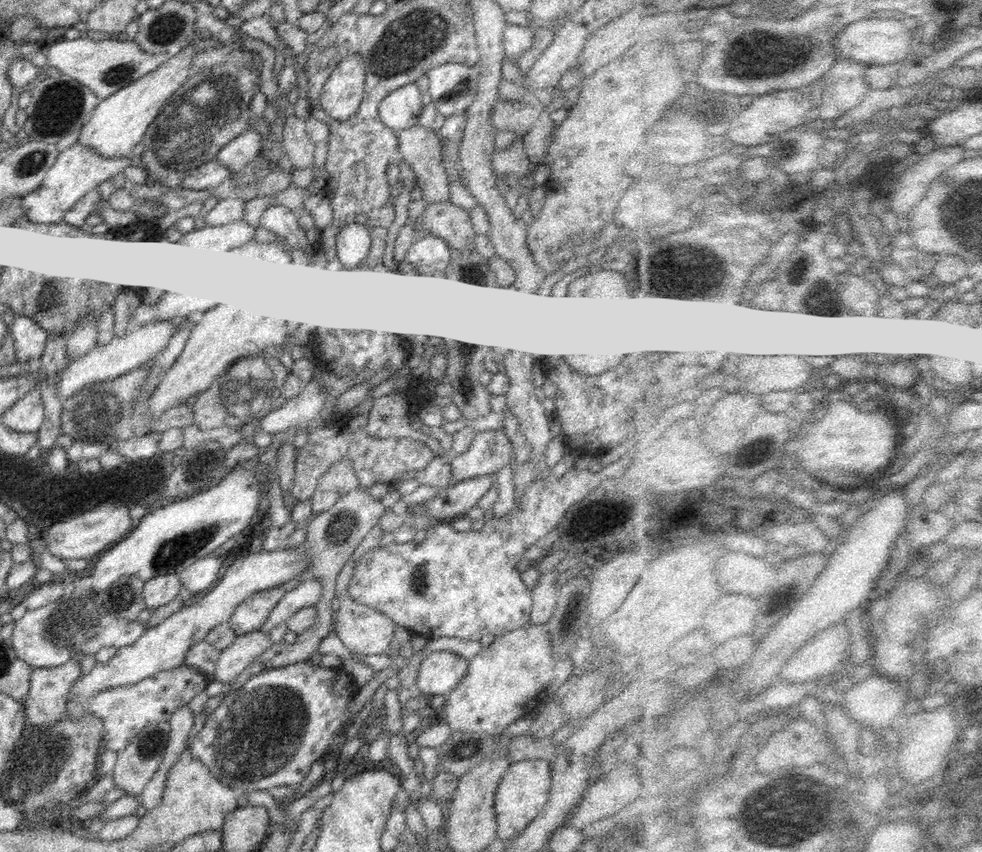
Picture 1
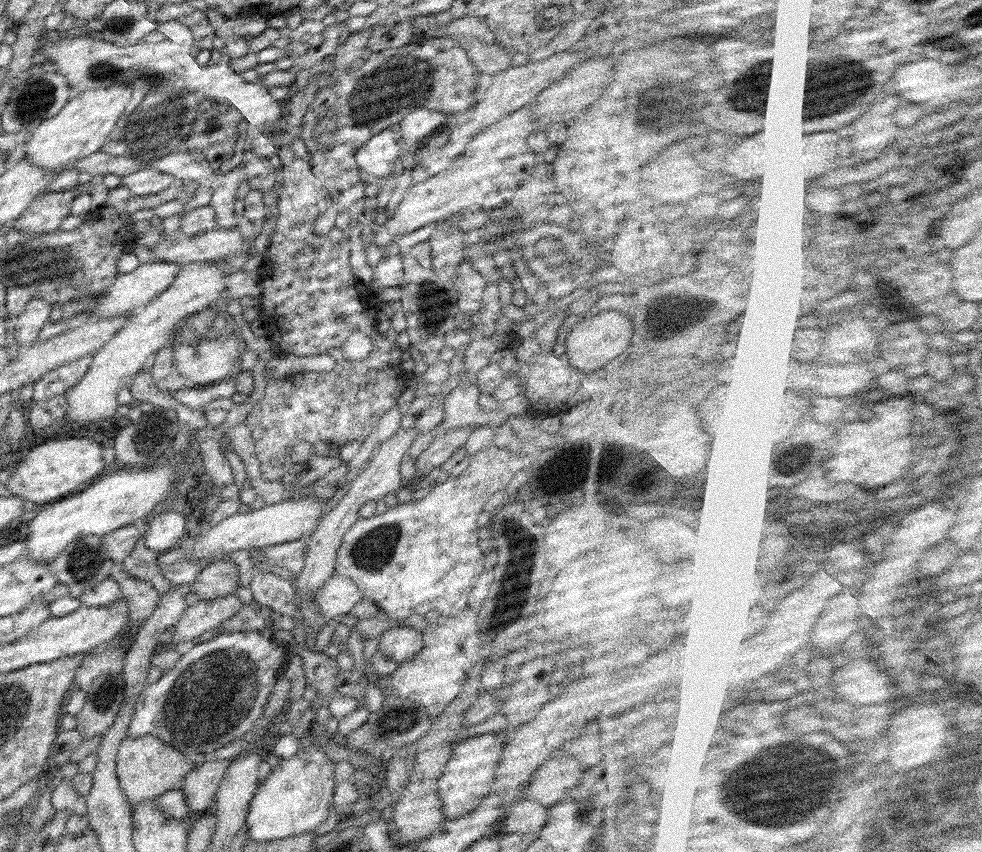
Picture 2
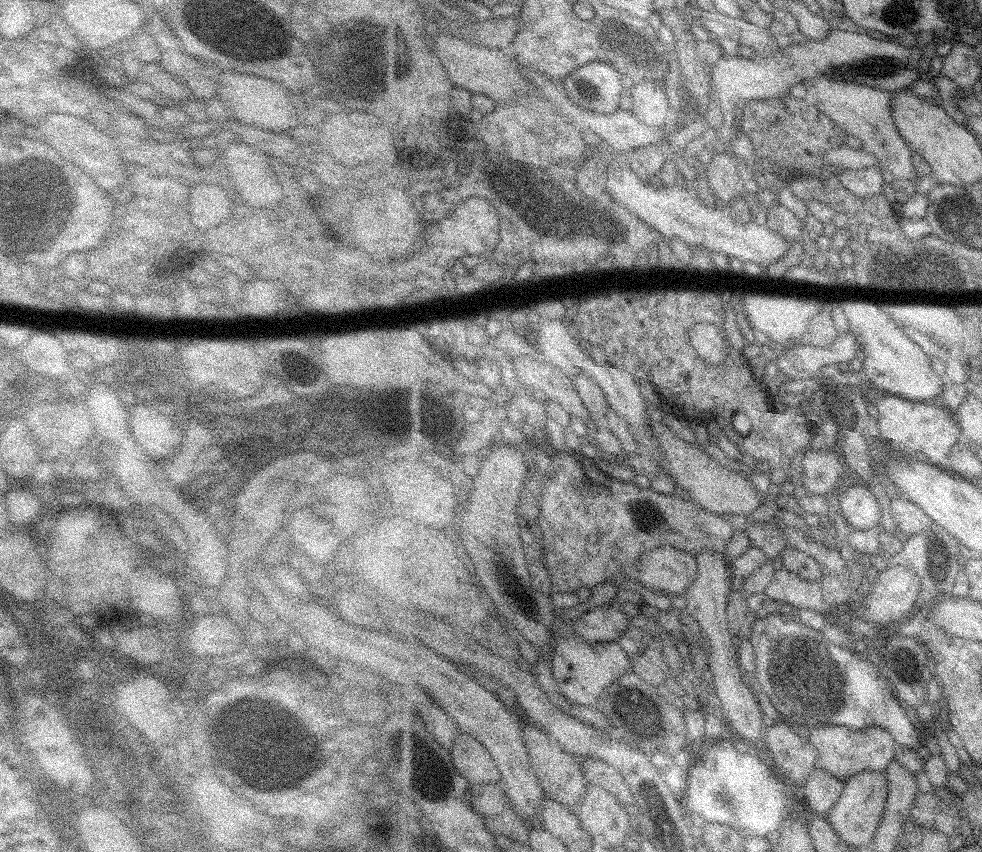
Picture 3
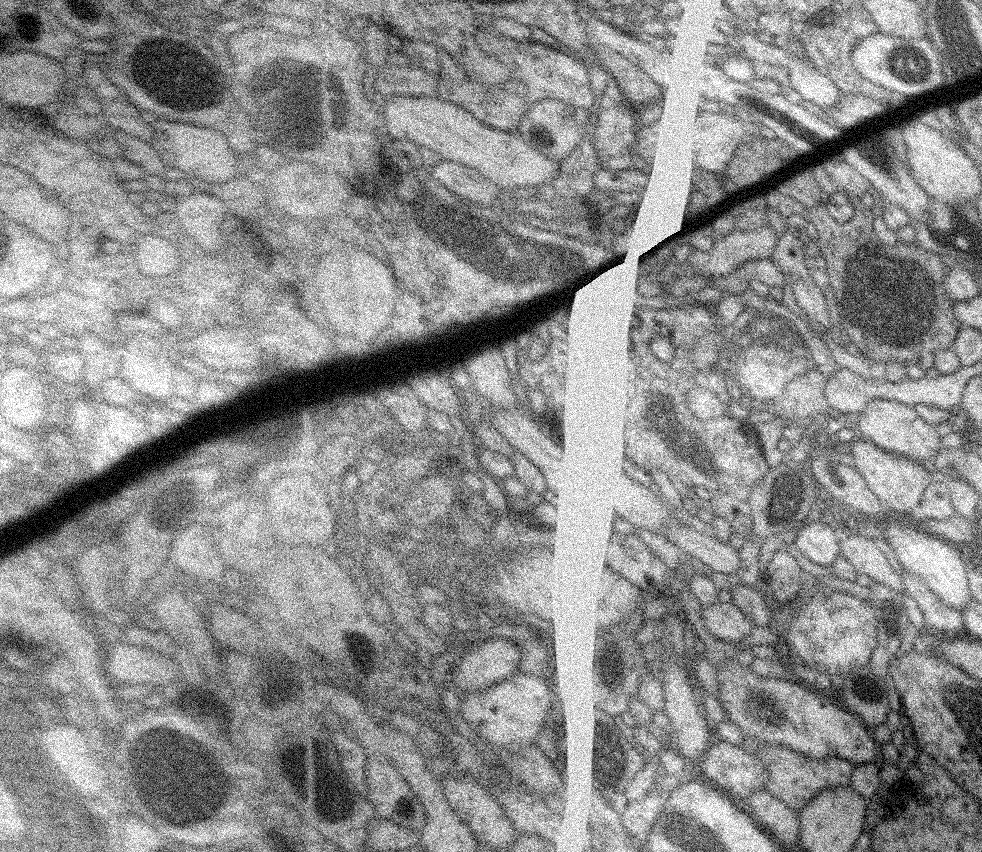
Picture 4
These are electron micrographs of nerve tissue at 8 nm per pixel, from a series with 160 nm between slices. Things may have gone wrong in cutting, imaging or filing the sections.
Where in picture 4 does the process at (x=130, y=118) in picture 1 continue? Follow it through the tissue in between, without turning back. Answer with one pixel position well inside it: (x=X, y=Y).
(x=945, y=173)

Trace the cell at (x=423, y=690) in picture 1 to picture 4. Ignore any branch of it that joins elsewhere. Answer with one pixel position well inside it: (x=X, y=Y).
(x=487, y=663)

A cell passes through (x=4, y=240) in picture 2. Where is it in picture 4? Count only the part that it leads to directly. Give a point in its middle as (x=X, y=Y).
(x=892, y=304)

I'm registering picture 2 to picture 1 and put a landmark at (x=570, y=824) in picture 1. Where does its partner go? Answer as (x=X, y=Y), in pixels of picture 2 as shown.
(x=530, y=798)

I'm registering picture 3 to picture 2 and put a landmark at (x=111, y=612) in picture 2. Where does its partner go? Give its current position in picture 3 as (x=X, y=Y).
(x=905, y=591)

